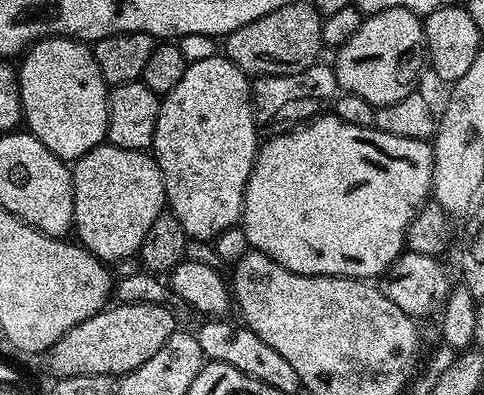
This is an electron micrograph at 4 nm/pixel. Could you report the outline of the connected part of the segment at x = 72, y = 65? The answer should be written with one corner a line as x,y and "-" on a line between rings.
48,37
32,43
22,56
23,64
17,67
19,92
23,102
25,127
64,161
78,161
85,153
99,146
107,138
107,101
109,85
97,69
92,48
74,37

